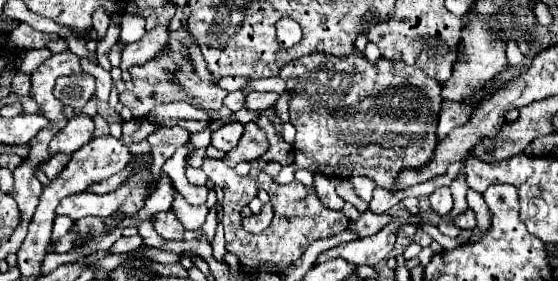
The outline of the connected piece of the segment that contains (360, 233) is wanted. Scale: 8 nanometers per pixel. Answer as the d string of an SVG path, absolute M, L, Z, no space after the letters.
M365 211L357 221L351 221L347 231L357 233L357 237L367 237L377 233L379 229L383 229L383 225L387 225L387 221L391 221L391 215L375 215L371 211Z

